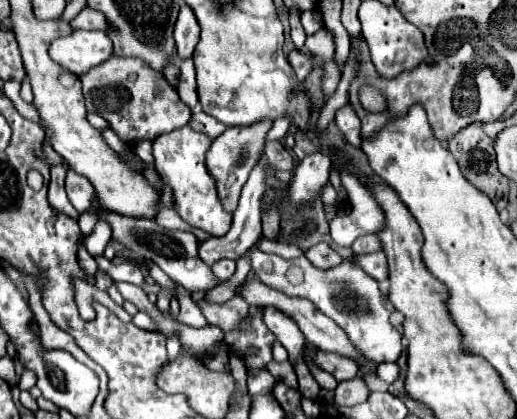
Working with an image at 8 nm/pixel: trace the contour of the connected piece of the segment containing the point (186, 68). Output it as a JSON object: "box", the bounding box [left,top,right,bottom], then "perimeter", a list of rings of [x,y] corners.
{"box":[178,58,198,106],"perimeter":[[[192,58],[180,60],[180,84],[178,84],[178,94],[180,98],[188,104],[194,106],[198,102],[196,94],[196,72],[194,72],[194,62]]]}

